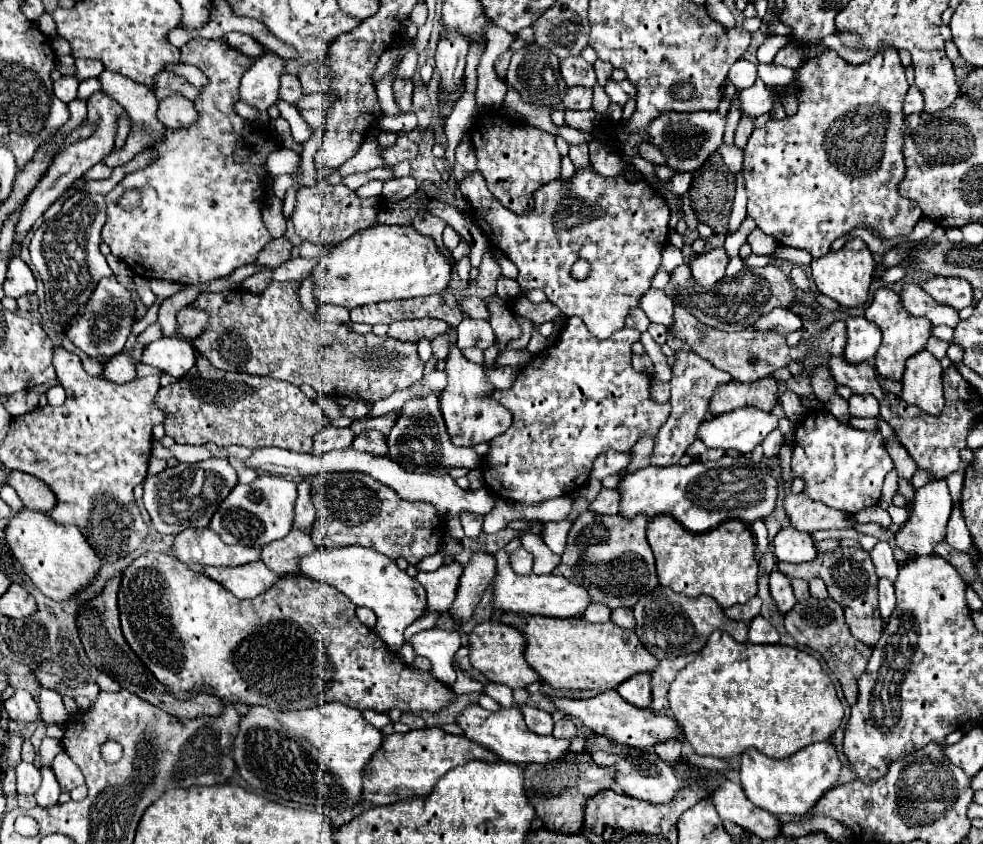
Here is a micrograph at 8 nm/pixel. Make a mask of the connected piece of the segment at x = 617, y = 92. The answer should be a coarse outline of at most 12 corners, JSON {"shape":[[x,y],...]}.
{"shape":[[608,79],[604,91],[612,101],[624,105],[636,87],[630,81]]}

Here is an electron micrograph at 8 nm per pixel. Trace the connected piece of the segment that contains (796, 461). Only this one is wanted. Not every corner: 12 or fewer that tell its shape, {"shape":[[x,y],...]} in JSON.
{"shape":[[808,411],[794,477],[810,499],[878,505],[894,463],[880,433]]}

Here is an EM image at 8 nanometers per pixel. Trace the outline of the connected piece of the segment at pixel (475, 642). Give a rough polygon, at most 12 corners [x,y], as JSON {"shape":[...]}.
{"shape":[[500,621],[476,625],[468,659],[488,681],[528,687],[524,637]]}

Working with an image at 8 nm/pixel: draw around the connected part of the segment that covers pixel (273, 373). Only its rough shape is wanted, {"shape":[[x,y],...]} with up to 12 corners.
{"shape":[[296,281],[198,295],[222,371],[366,403],[422,379],[416,343],[322,323]]}

